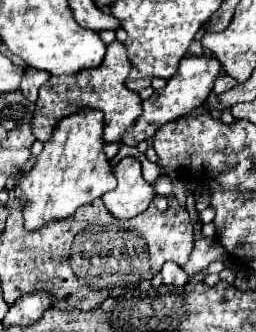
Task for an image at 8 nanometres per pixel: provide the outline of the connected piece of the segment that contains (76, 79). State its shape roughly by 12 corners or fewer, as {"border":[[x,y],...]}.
{"border":[[107,46],[103,66],[51,76],[31,120],[47,142],[79,108],[105,114],[105,142],[119,142],[141,114],[127,90],[125,46]]}

